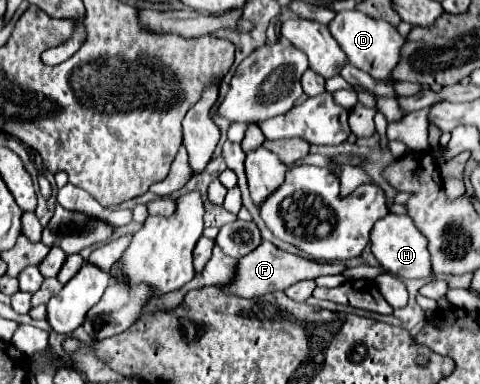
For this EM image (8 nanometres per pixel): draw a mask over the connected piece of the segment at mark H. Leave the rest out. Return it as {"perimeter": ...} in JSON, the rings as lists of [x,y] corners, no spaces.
{"perimeter":[[[388,213],[382,217],[376,227],[372,229],[372,253],[378,259],[378,263],[392,275],[402,279],[428,279],[434,277],[432,263],[430,263],[430,251],[428,251],[428,239],[424,233],[414,225],[414,221],[408,215],[394,215]]]}

